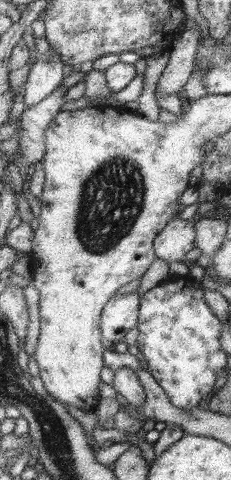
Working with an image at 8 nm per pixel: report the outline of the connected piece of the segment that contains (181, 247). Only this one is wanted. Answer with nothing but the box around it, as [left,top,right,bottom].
[155,216,195,266]

